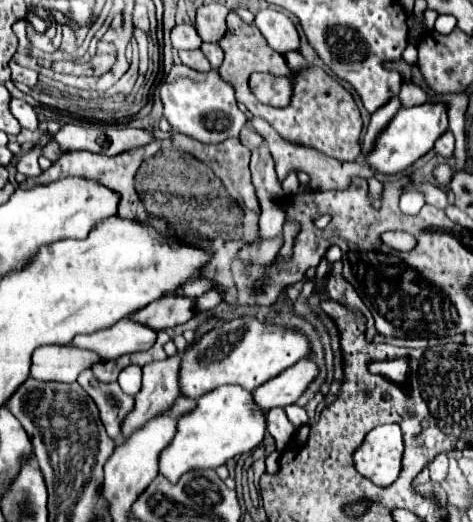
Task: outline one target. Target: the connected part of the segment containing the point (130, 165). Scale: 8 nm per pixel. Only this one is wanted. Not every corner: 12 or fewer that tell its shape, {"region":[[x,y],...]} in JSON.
{"region":[[162,141],[116,157],[90,151],[62,153],[30,189],[62,177],[96,179],[116,189],[118,215],[138,215],[134,179]]}

